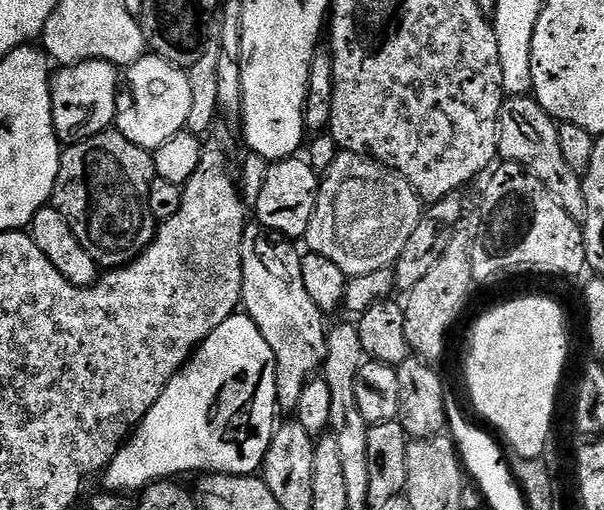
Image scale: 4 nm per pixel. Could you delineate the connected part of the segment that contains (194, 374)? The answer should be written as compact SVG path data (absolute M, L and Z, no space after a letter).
M232 315L216 326L206 341L195 348L194 355L172 377L164 394L156 398L148 414L138 421L137 428L111 458L104 469L106 488L114 494L122 491L137 493L155 480L178 478L181 472L253 476L261 469L274 437L274 412L277 408L276 366L272 346L264 342L264 334L260 334L250 316Z

